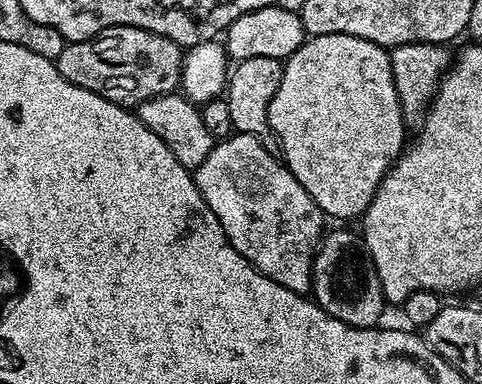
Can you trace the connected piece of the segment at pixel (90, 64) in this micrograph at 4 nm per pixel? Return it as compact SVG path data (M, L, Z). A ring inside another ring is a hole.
M110 26L89 40L65 43L54 61L58 74L82 90L90 90L115 104L135 106L180 88L185 49L162 34L138 26Z

